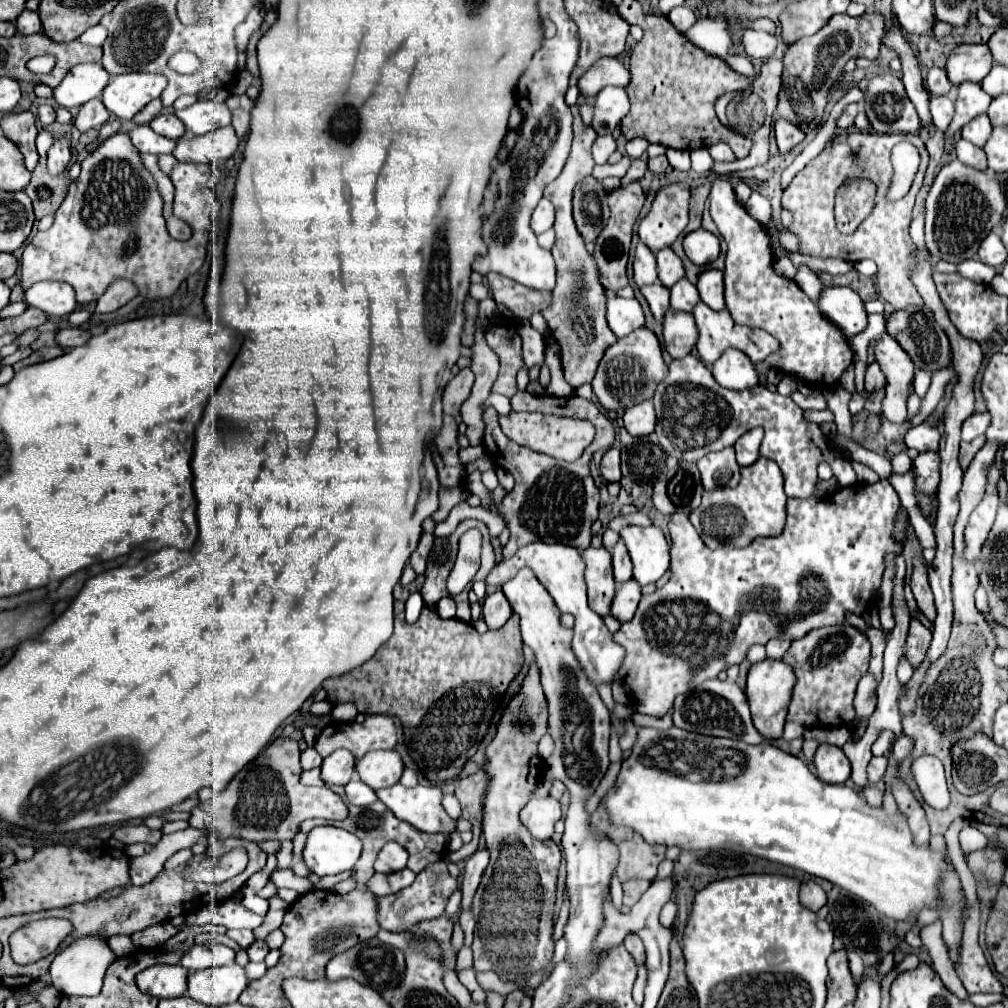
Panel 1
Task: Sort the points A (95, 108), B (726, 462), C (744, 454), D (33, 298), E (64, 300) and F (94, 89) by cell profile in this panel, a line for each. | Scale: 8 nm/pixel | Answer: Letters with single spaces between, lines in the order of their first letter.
A
B
C
D E
F

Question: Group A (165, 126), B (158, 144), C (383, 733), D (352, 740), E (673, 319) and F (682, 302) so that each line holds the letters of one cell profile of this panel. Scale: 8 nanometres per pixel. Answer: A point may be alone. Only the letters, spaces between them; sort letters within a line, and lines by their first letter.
A
B
C D
E
F

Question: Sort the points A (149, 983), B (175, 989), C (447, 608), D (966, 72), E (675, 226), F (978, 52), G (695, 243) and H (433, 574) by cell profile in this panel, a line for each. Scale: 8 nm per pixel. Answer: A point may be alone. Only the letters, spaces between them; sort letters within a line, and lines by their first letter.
A B
C
D F
E
G
H

